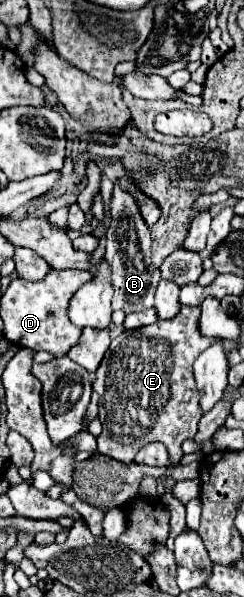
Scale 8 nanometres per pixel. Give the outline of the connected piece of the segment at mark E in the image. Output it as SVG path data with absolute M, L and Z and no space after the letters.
M181 307L177 317L169 321L157 321L149 327L123 331L115 337L97 369L97 379L93 383L93 391L99 393L99 421L103 423L103 433L97 437L97 451L121 463L131 463L137 449L151 441L165 443L173 465L177 465L183 457L181 443L185 439L193 439L197 433L197 423L201 419L201 409L195 395L193 383L193 361L199 357L203 349L215 343L215 337L203 337L199 333L199 307Z

